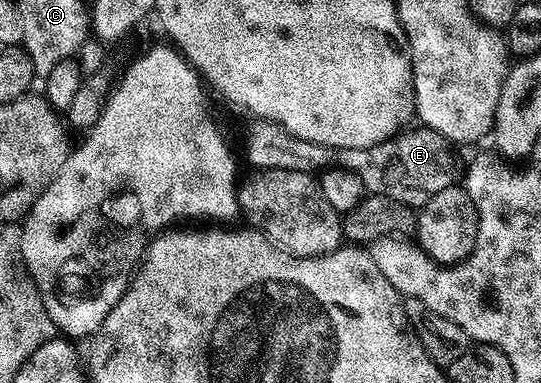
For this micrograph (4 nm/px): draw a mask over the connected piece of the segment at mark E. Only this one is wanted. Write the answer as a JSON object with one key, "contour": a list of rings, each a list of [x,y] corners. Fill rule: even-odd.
{"contour":[[[258,119],[250,127],[250,147],[255,153],[253,166],[258,169],[280,167],[285,171],[316,173],[334,164],[343,170],[356,172],[369,194],[387,195],[392,197],[392,201],[421,209],[429,199],[436,197],[436,193],[440,193],[440,189],[448,189],[459,182],[458,159],[454,156],[455,148],[450,140],[430,127],[418,125],[415,128],[415,131],[403,130],[371,147],[335,149],[304,141],[280,125],[269,123],[267,119]]]}

